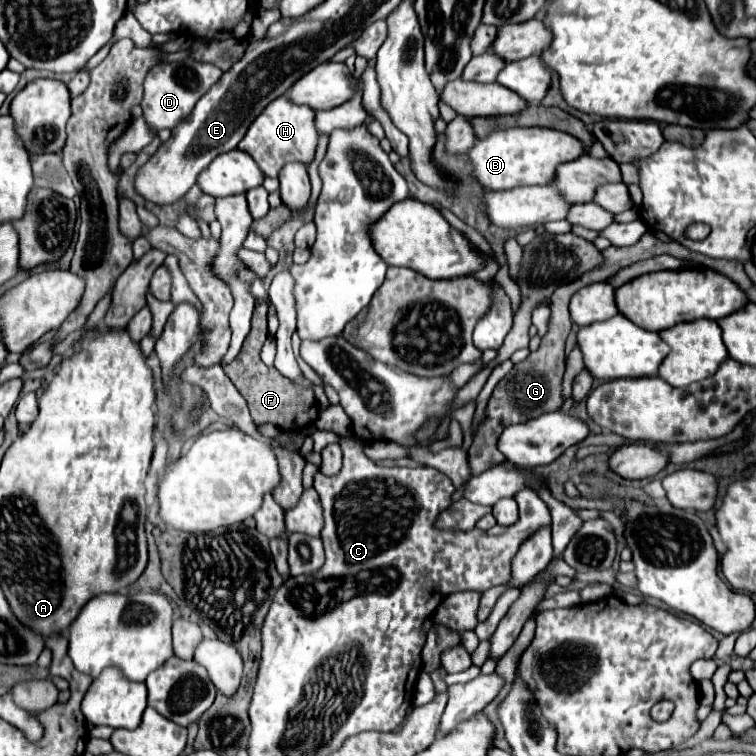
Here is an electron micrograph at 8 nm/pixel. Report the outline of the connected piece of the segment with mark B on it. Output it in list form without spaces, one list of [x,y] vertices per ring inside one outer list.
[[[506,128],[490,132],[486,138],[476,140],[468,152],[474,180],[488,190],[508,190],[516,186],[550,184],[554,170],[562,162],[570,162],[582,154],[582,142],[570,134],[542,128]]]

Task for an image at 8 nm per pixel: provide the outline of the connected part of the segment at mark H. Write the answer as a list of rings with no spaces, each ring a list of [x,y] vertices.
[[[280,96],[274,102],[270,102],[264,108],[264,112],[252,122],[238,148],[252,154],[252,158],[258,162],[258,166],[266,176],[276,178],[286,162],[310,164],[314,160],[316,144],[318,134],[314,128],[314,110],[304,104],[296,104],[286,96]]]

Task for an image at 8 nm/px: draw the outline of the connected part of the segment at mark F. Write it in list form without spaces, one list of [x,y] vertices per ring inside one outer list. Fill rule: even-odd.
[[[266,304],[256,306],[254,316],[252,316],[252,330],[244,340],[244,346],[240,350],[240,354],[224,366],[224,372],[228,374],[228,378],[234,382],[234,386],[238,388],[238,392],[246,398],[250,414],[254,424],[264,424],[270,422],[276,428],[284,430],[284,432],[302,432],[304,428],[310,428],[320,414],[320,408],[316,404],[314,392],[294,386],[288,378],[284,378],[282,374],[270,374],[270,370],[264,366],[264,362],[260,360],[260,348],[264,344],[264,340],[268,338],[268,326],[266,326]]]

